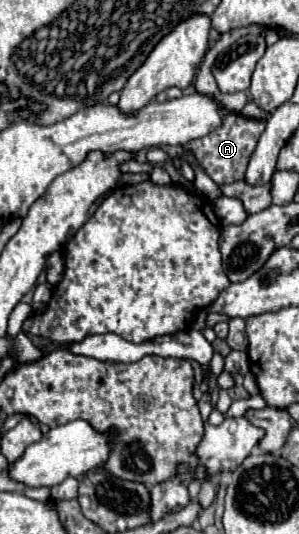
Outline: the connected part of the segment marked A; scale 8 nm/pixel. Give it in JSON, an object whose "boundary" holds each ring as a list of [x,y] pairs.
{"boundary":[[[230,112],[222,118],[222,124],[212,130],[208,136],[192,140],[184,144],[184,152],[190,152],[198,164],[200,170],[204,170],[216,184],[234,184],[238,180],[244,180],[246,166],[250,162],[250,156],[258,144],[260,134],[266,128],[266,120],[256,120],[256,118],[246,118],[238,112]]]}

